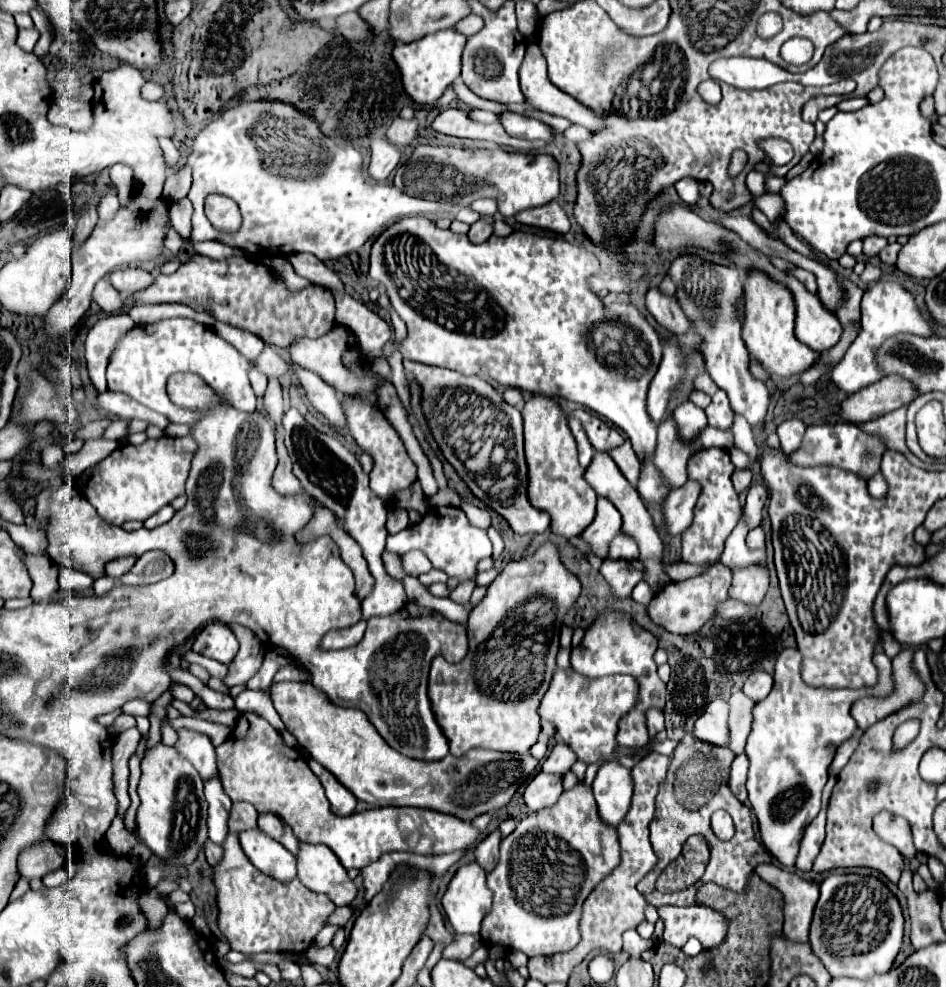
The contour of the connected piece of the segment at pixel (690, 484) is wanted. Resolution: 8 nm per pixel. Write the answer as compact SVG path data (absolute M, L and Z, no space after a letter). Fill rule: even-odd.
M688 480L684 486L674 488L668 494L662 510L670 534L682 534L692 524L694 504L698 496L700 484L696 480Z

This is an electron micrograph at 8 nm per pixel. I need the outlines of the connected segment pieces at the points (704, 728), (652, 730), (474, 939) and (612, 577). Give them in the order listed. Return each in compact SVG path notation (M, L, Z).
M722 698L712 700L704 714L694 724L694 736L714 746L728 742L728 702Z
M648 710L646 712L646 720L648 720L648 734L658 734L660 730L664 730L664 714L662 710Z
M478 934L454 936L454 942L444 948L442 958L448 958L448 960L464 960L464 958L468 958L480 944L482 944L482 940L480 940Z
M604 560L600 572L612 584L618 598L630 596L632 588L642 580L642 572L636 570L628 560Z

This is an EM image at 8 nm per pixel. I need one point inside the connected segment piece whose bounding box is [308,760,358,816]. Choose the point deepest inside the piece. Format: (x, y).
(343, 802)

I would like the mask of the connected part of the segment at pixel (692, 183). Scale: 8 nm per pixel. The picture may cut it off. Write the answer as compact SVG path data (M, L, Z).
M684 178L684 180L678 180L674 186L676 186L676 192L682 198L682 202L696 208L696 204L700 200L700 182L694 178Z

